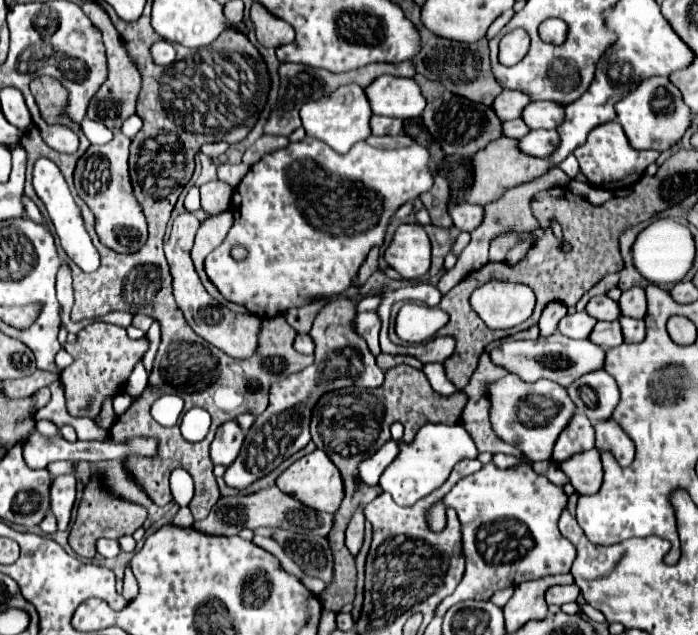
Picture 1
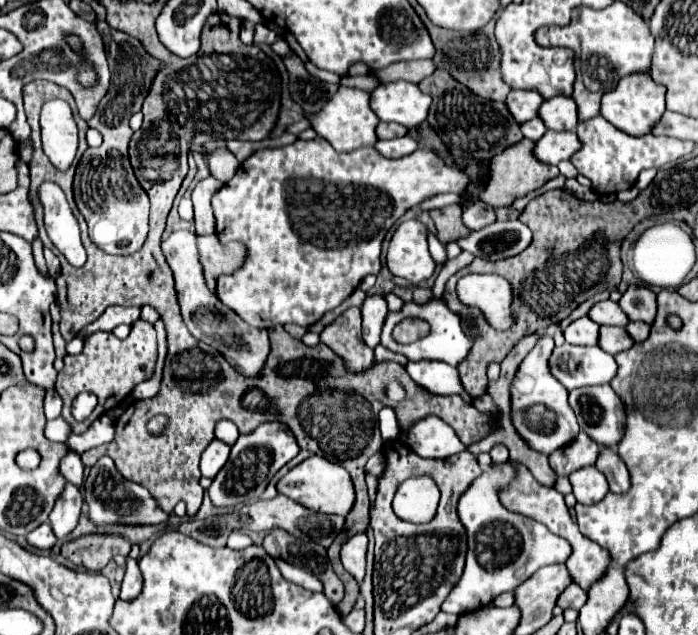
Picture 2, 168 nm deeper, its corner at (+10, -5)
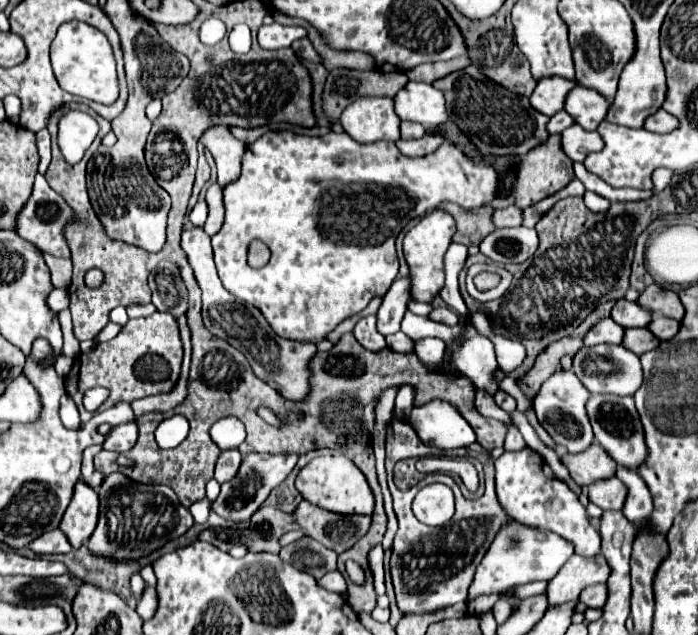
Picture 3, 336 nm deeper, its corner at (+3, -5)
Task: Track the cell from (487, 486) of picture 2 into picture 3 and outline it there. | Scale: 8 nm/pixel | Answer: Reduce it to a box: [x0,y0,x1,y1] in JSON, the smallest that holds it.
[469,521,575,599]

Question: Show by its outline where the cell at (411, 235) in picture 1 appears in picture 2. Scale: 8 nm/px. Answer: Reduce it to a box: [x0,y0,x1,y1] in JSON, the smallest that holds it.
[386,221,434,285]

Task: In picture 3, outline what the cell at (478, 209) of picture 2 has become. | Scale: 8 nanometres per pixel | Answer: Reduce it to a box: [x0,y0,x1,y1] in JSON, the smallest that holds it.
[493,207,523,227]

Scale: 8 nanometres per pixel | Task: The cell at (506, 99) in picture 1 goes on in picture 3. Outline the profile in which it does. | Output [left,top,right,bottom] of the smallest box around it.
[531,77,577,115]

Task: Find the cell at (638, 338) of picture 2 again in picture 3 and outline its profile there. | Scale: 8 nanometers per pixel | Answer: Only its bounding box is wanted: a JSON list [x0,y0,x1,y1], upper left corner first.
[649,315,681,341]

